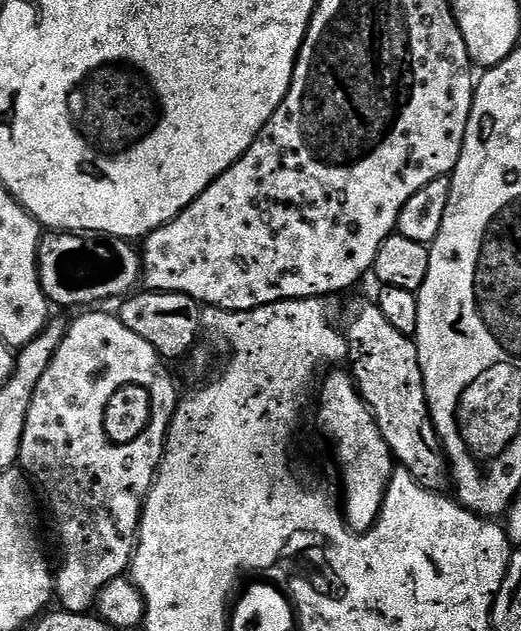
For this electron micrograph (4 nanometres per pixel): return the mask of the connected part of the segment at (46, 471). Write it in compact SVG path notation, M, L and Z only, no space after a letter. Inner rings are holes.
M96 312L81 313L84 315L65 329L62 344L54 352L50 368L46 368L46 376L38 380L30 412L26 416L18 459L19 469L35 485L36 482L40 485L44 502L56 525L60 558L64 563L54 570L54 598L57 603L60 601L59 609L69 614L89 613L97 605L102 588L106 588L110 580L125 577L132 555L136 553L144 497L156 478L156 470L164 455L164 442L168 438L168 426L178 401L177 395L172 395L171 388L164 383L165 363L159 352L146 344L142 336L130 332L115 313L92 313ZM127 382L148 382L148 386L152 386L152 394L156 394L156 422L148 426L148 434L144 434L140 442L132 442L132 446L108 446L108 442L104 442L104 434L100 434L100 410L104 410L108 394Z

